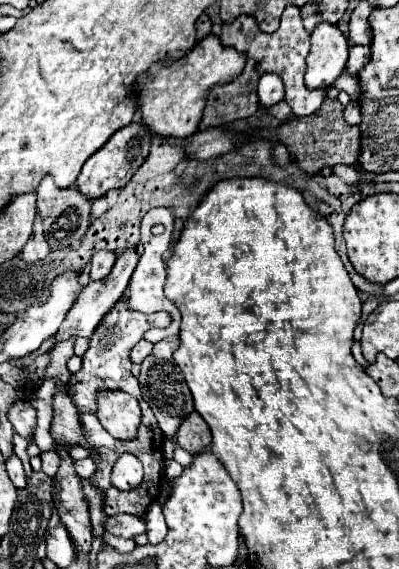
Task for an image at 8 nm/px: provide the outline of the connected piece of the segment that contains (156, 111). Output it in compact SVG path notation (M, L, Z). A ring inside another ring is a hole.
M207 34L183 58L173 62L159 62L147 76L139 78L139 112L141 120L161 136L187 138L197 132L205 100L213 86L227 84L243 72L247 54L233 46L223 46L215 34Z

